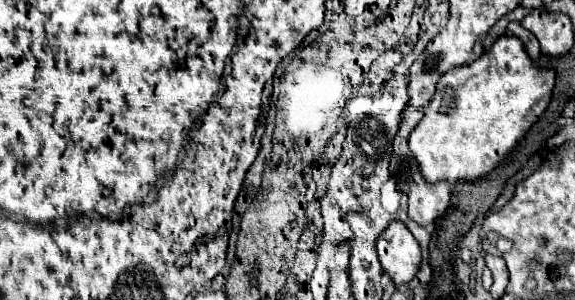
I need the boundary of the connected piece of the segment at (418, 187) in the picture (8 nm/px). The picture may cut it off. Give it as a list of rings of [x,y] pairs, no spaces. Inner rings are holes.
[[[421,108],[421,110],[411,110],[411,112],[407,110],[407,112],[403,112],[403,116],[401,116],[401,126],[399,126],[399,130],[397,130],[397,134],[395,134],[395,140],[393,140],[393,158],[391,158],[389,170],[391,170],[391,176],[395,178],[399,190],[409,196],[409,218],[413,218],[417,224],[421,224],[421,226],[425,226],[425,228],[431,228],[433,222],[435,222],[435,220],[445,212],[445,208],[449,206],[451,190],[449,190],[449,184],[447,184],[447,182],[437,182],[437,184],[429,186],[429,184],[423,180],[423,176],[421,176],[421,172],[419,172],[419,168],[417,168],[417,162],[415,162],[411,150],[407,148],[407,138],[409,138],[409,134],[411,134],[411,130],[421,122],[421,118],[423,118],[423,108]]]

